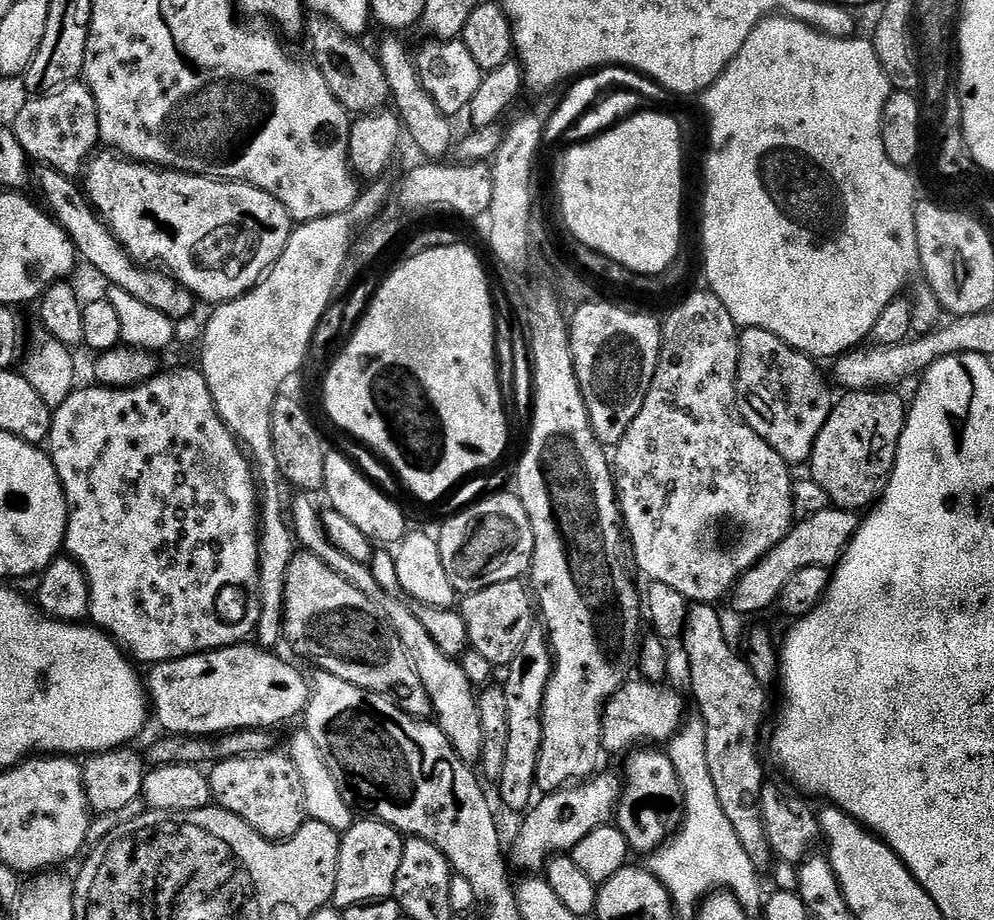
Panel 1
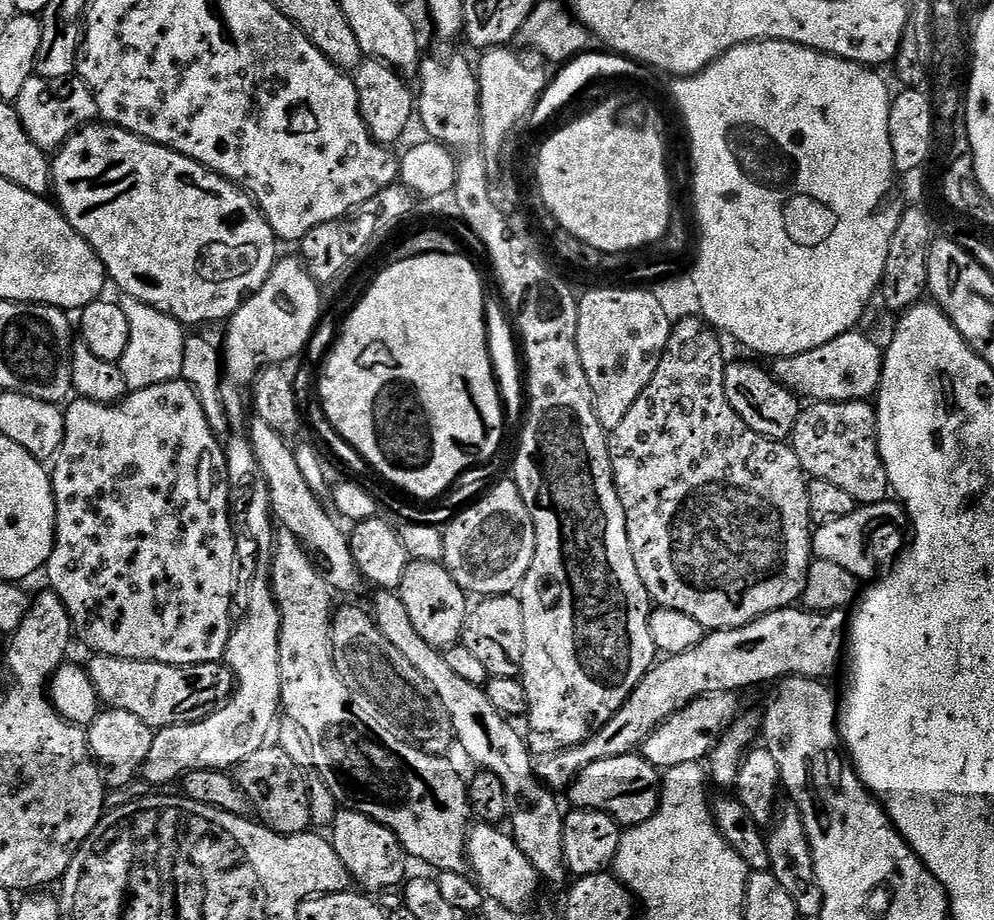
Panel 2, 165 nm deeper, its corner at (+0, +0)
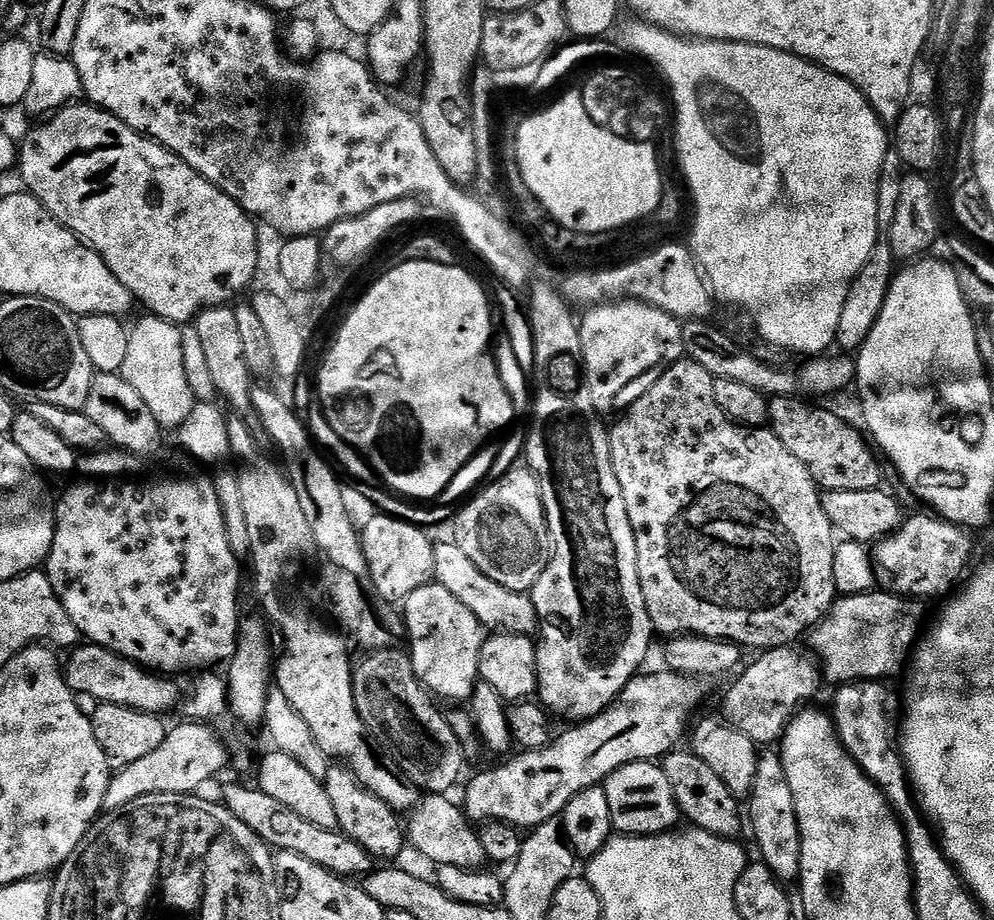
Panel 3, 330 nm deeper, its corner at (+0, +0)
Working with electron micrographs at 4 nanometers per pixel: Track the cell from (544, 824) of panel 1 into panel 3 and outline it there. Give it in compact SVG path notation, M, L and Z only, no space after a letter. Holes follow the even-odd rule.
M650 760L630 762L614 770L614 774L604 779L602 786L606 790L606 802L610 802L612 827L617 833L625 836L657 836L660 832L673 831L681 823L682 817L676 806L676 799L670 790L670 782L667 781L664 769L659 763Z

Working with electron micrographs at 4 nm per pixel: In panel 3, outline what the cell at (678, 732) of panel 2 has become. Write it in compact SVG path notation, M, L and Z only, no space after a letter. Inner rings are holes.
M792 646L769 648L757 655L760 657L735 677L736 685L724 696L723 719L746 734L746 738L753 740L757 746L775 745L796 713L815 701L812 699L822 685L822 669L816 657L811 654L803 656L796 650Z

